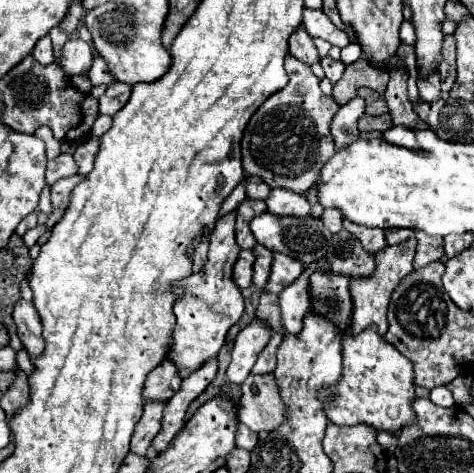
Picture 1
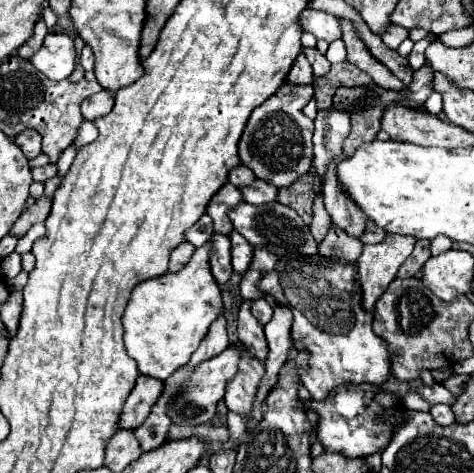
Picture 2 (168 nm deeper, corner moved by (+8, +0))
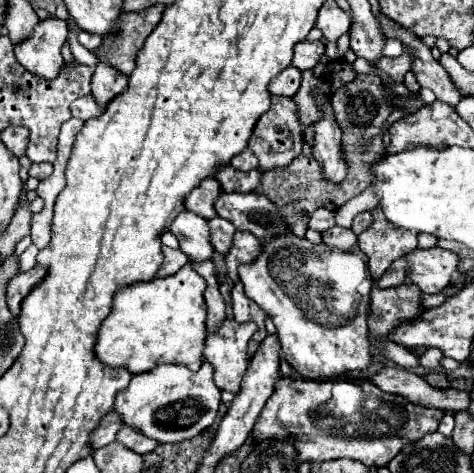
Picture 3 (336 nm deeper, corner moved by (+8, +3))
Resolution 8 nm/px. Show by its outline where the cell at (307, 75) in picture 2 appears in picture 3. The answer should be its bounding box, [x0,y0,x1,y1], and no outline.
[268,66,302,96]

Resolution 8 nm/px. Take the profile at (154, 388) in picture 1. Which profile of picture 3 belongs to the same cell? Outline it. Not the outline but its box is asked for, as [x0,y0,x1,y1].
[88,412,124,450]

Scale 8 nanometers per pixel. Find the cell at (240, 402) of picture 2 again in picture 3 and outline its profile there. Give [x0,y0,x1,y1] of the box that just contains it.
[202,318,256,394]

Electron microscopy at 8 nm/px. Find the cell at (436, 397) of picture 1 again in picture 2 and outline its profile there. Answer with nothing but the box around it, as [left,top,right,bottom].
[430,403,454,425]

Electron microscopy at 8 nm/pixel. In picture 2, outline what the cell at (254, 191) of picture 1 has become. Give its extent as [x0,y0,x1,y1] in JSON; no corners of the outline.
[228,165,256,187]

